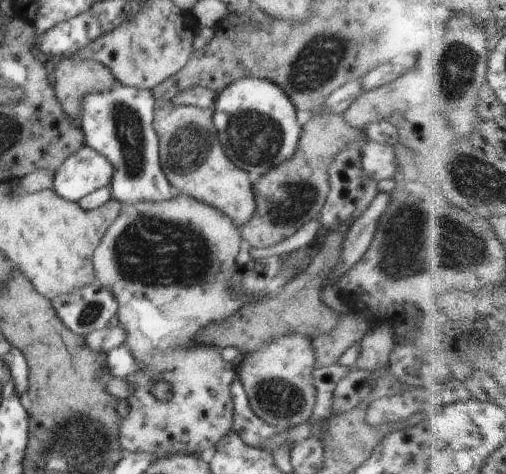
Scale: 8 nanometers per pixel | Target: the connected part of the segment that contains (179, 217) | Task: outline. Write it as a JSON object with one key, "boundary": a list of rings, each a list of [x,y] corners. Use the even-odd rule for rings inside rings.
{"boundary":[[[176,194],[171,200],[165,200],[165,202],[139,202],[139,204],[121,204],[121,210],[119,216],[113,224],[111,224],[109,230],[105,232],[101,242],[94,251],[94,270],[95,277],[100,286],[111,292],[113,297],[118,303],[118,315],[119,325],[125,332],[127,332],[127,338],[125,338],[125,348],[129,349],[133,358],[137,362],[145,362],[145,368],[139,368],[135,374],[129,374],[126,377],[128,384],[135,386],[135,394],[131,394],[129,398],[129,415],[121,422],[121,428],[119,428],[119,444],[125,453],[137,453],[137,452],[159,452],[165,451],[167,453],[183,454],[183,453],[202,453],[205,450],[211,450],[216,448],[217,442],[229,434],[232,428],[232,422],[234,418],[234,404],[233,398],[231,398],[231,382],[233,382],[233,376],[235,376],[235,370],[237,369],[236,363],[225,361],[216,346],[207,346],[202,344],[195,344],[195,336],[201,328],[207,327],[207,324],[219,322],[226,317],[235,315],[235,312],[239,311],[249,298],[245,294],[235,294],[234,290],[229,288],[229,280],[231,280],[231,274],[235,270],[236,258],[239,254],[240,248],[243,246],[242,237],[240,236],[240,228],[237,228],[231,218],[227,218],[223,212],[215,210],[195,200],[195,198],[189,198],[183,194]],[[159,381],[169,382],[173,386],[173,396],[170,400],[159,400],[152,393],[151,388]]]}

